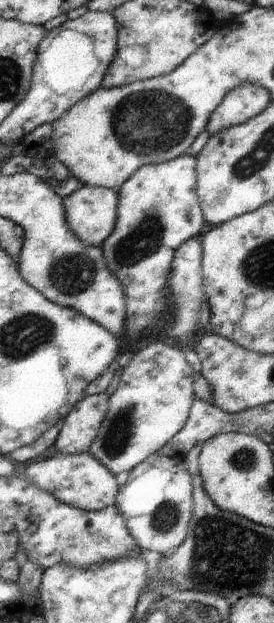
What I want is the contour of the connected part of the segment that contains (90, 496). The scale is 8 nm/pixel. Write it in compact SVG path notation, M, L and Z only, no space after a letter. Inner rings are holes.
M88 452L72 455L57 453L54 458L29 463L25 474L33 484L52 494L58 501L84 511L98 512L114 506L120 486L115 475Z

